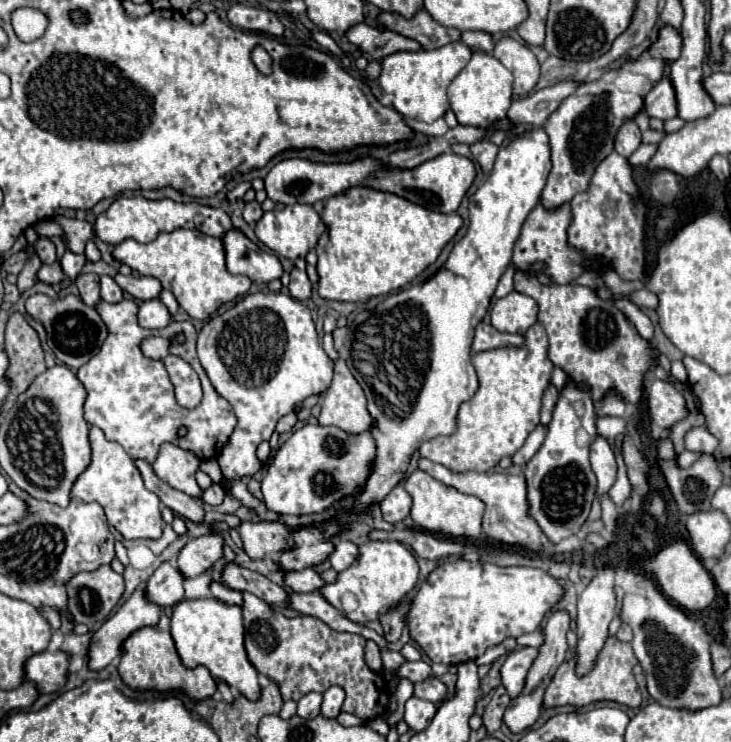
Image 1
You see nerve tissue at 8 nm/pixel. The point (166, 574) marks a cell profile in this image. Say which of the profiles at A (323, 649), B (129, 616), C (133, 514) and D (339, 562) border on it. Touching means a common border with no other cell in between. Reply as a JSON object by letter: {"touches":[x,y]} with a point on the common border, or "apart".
{"A":"apart","B":{"touches":[149,599]},"C":"apart","D":"apart"}

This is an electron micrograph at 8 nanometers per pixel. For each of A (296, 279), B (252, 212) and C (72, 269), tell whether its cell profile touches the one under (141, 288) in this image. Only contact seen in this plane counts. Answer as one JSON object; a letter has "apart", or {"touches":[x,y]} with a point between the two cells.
{"A":"apart","B":"apart","C":"apart"}

